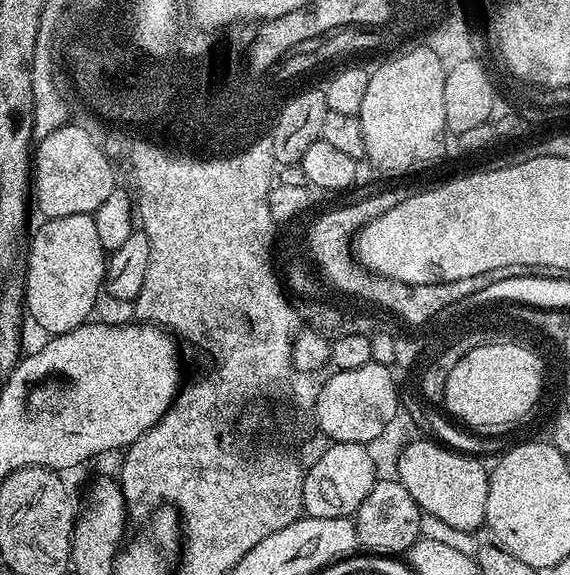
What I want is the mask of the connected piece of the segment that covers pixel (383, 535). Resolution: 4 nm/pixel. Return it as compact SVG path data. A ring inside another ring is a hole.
M398 479L381 480L370 487L370 495L362 499L362 507L354 514L356 523L356 539L361 546L364 545L369 554L383 555L387 558L395 558L397 555L407 554L415 541L419 541L420 536L420 515L421 507L406 491L406 487Z

